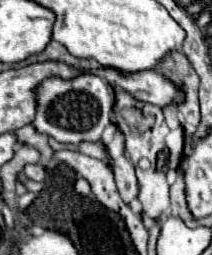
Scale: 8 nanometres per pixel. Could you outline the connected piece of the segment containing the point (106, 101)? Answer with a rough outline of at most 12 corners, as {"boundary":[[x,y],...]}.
{"boundary":[[94,73],[36,87],[38,133],[100,141],[114,89]]}

